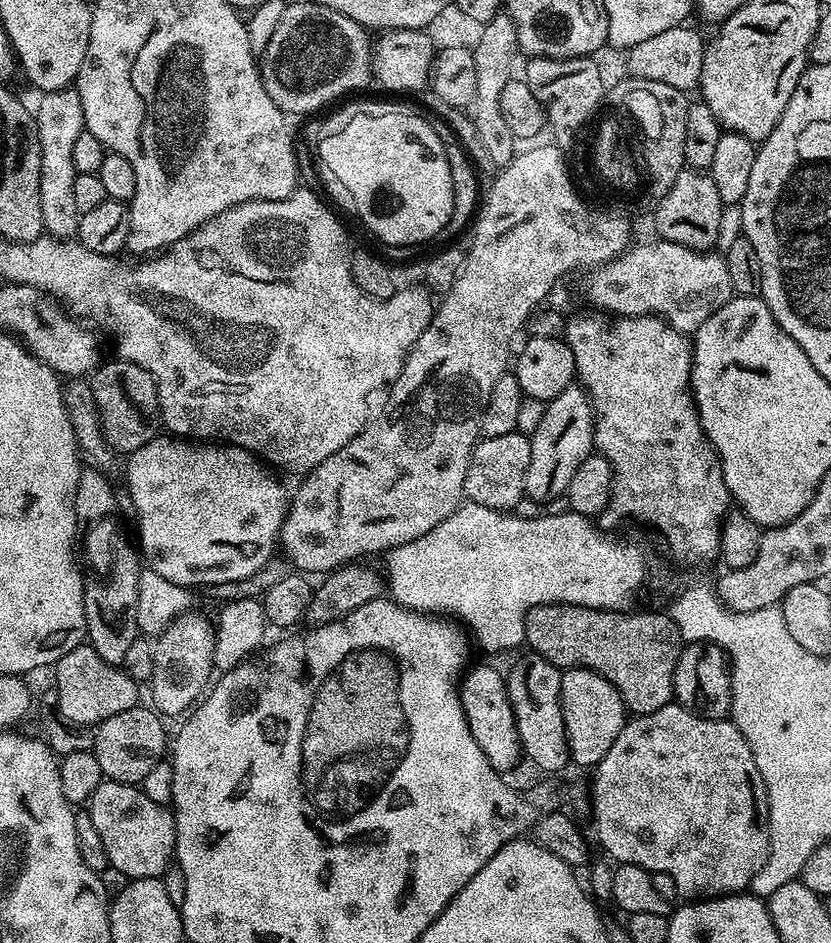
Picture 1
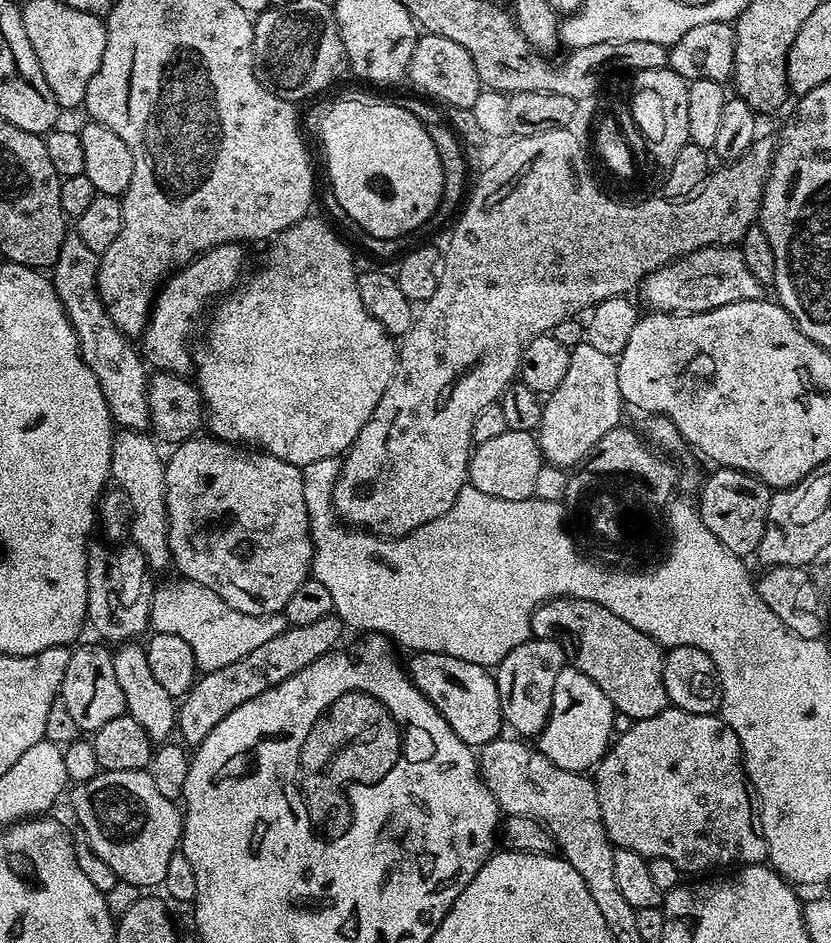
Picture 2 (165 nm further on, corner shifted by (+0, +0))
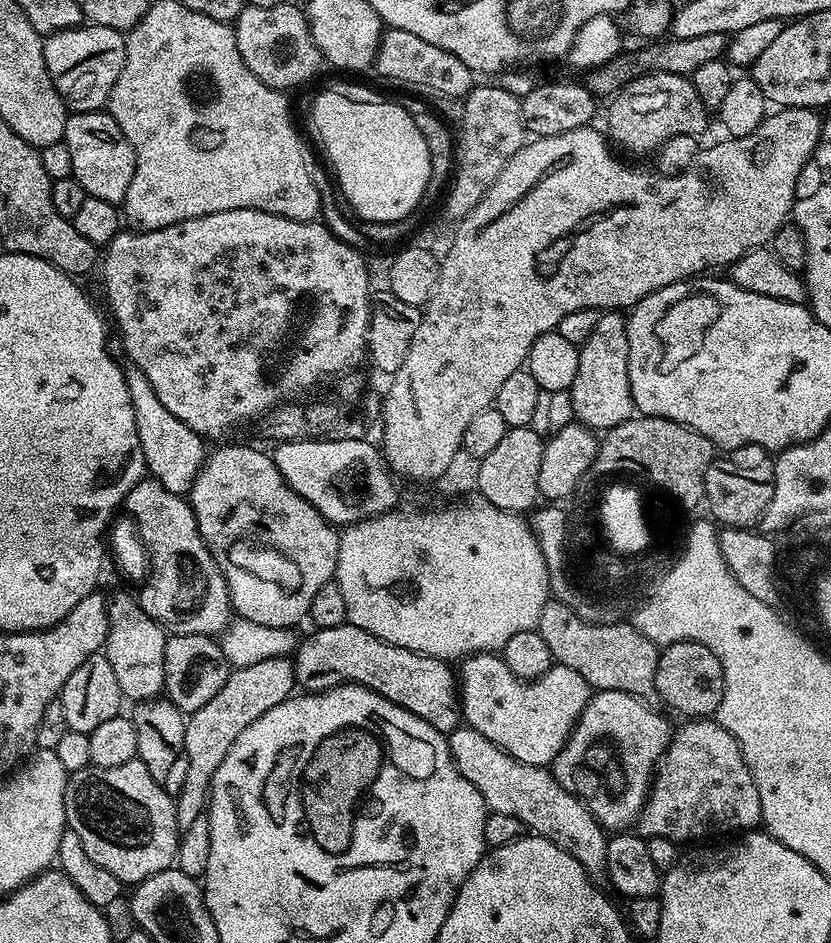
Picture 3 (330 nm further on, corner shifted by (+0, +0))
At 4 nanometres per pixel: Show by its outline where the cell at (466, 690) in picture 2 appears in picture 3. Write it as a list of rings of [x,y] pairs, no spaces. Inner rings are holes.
[[[347,622],[333,628],[316,628],[313,633],[313,636],[306,638],[304,636],[294,652],[296,683],[305,693],[325,692],[328,688],[337,688],[339,684],[364,684],[370,690],[382,694],[382,698],[410,710],[410,714],[414,714],[418,718],[430,722],[430,726],[434,726],[434,730],[447,734],[453,732],[455,728],[461,727],[458,676],[449,661],[439,660],[433,656],[423,656],[414,650],[406,650],[402,646],[382,642],[382,638],[374,638],[374,634],[370,634],[366,630],[358,630],[358,626]]]

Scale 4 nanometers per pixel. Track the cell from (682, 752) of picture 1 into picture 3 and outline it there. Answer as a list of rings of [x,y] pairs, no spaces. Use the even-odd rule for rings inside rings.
[[[692,718],[672,733],[668,750],[664,753],[664,759],[660,761],[652,778],[648,801],[640,812],[638,832],[645,838],[657,836],[677,842],[700,840],[703,836],[716,836],[719,832],[743,834],[755,829],[761,823],[761,814],[758,786],[754,786],[754,778],[742,758],[742,750],[738,742],[724,727],[717,724],[715,719]]]

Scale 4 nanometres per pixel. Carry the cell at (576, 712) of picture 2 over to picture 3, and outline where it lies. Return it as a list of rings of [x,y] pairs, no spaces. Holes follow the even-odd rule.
[[[491,652],[463,657],[460,666],[458,699],[463,723],[478,730],[478,734],[486,734],[494,746],[516,760],[551,765],[588,704],[590,689],[586,678],[570,670],[570,666],[553,663],[551,670],[537,680],[519,680],[503,658]]]

